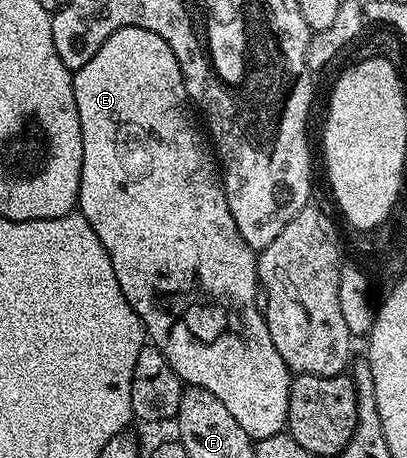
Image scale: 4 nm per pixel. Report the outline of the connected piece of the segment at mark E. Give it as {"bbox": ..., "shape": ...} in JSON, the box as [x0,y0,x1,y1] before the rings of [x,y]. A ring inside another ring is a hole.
{"bbox":[71,26,293,441],"shape":[[[129,26],[117,30],[85,62],[85,66],[74,69],[71,77],[73,98],[77,102],[77,114],[81,122],[81,142],[83,143],[83,165],[81,166],[81,182],[79,183],[78,211],[93,226],[97,238],[101,238],[101,246],[109,254],[109,262],[113,262],[113,274],[117,274],[117,282],[121,282],[121,290],[133,306],[133,310],[141,318],[144,333],[150,343],[157,349],[167,364],[183,381],[184,385],[204,388],[209,394],[217,394],[221,398],[225,410],[237,418],[237,426],[245,430],[252,441],[264,440],[276,436],[287,426],[287,411],[289,410],[289,390],[293,373],[287,363],[277,354],[277,346],[273,346],[273,338],[269,338],[269,326],[266,315],[261,311],[259,273],[257,271],[257,252],[250,248],[241,238],[237,230],[237,222],[233,222],[233,214],[229,210],[227,195],[223,189],[220,169],[217,167],[217,156],[201,127],[200,121],[191,117],[187,87],[181,74],[181,66],[165,38],[161,34],[153,34],[153,30],[145,30],[137,26]]]}

